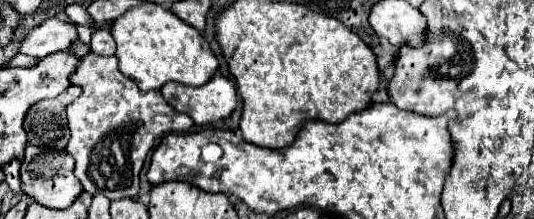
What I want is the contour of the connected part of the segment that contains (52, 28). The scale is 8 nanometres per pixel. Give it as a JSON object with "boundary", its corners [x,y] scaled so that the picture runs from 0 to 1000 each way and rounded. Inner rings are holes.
{"boundary":[[[86,87],[71,123],[64,123],[56,142],[56,160],[41,187],[37,242],[79,269],[94,242],[135,215],[139,187],[146,187],[146,142],[142,142],[139,105],[109,96],[109,87]]]}

